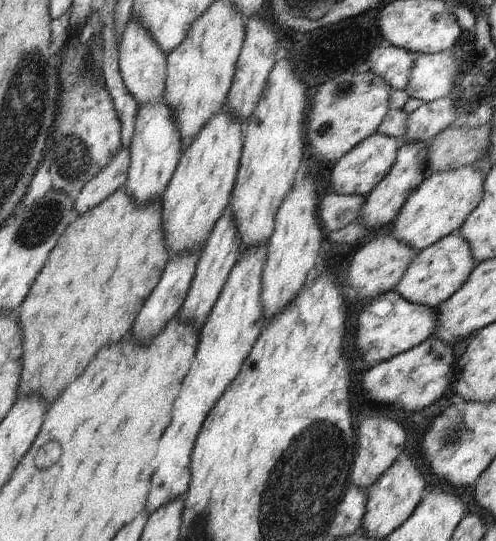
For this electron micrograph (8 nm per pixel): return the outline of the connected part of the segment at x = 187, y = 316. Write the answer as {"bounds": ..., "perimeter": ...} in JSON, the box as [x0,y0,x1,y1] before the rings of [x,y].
{"bounds":[176,204,241,330],"perimeter":[[[229,204],[222,217],[215,223],[212,233],[200,250],[200,257],[197,261],[195,274],[193,275],[187,296],[184,298],[183,304],[176,314],[180,321],[189,323],[195,329],[200,330],[201,326],[208,319],[213,305],[217,302],[231,269],[241,257],[240,252],[238,232]]]}

